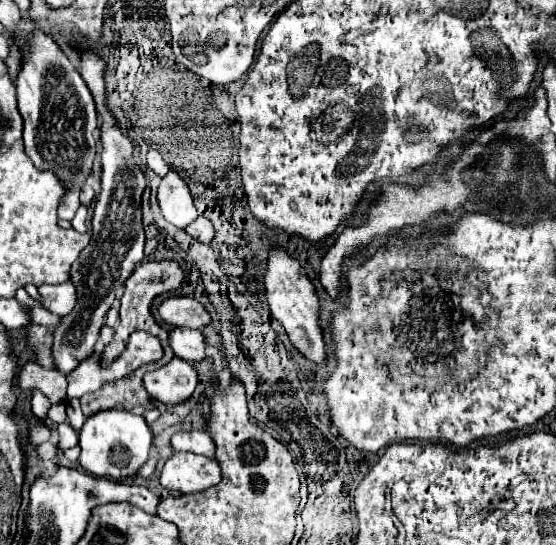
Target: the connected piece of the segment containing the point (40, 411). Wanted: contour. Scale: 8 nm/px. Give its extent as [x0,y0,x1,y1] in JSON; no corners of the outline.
[31,389,51,420]

